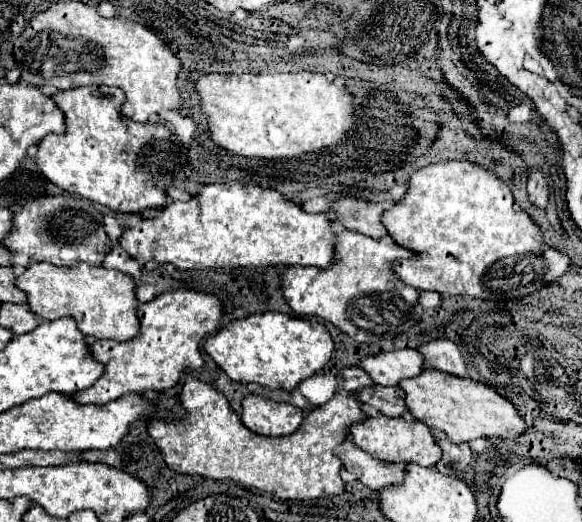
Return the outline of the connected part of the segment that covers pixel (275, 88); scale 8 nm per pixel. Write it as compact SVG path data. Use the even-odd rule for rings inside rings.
M208 74L196 82L202 94L202 112L210 118L212 140L232 154L248 158L296 158L306 152L328 148L328 140L342 140L354 126L354 94L324 74Z

